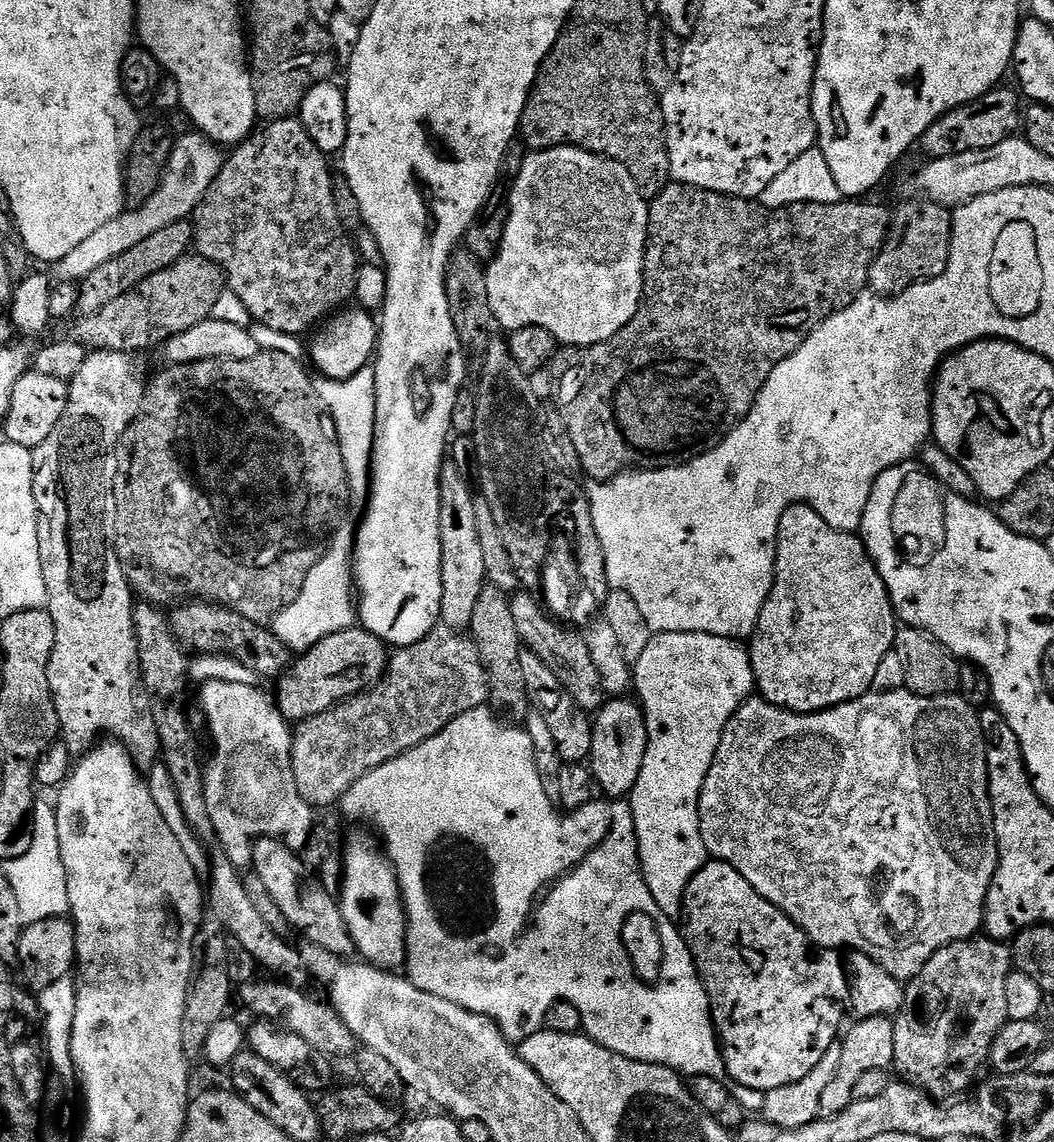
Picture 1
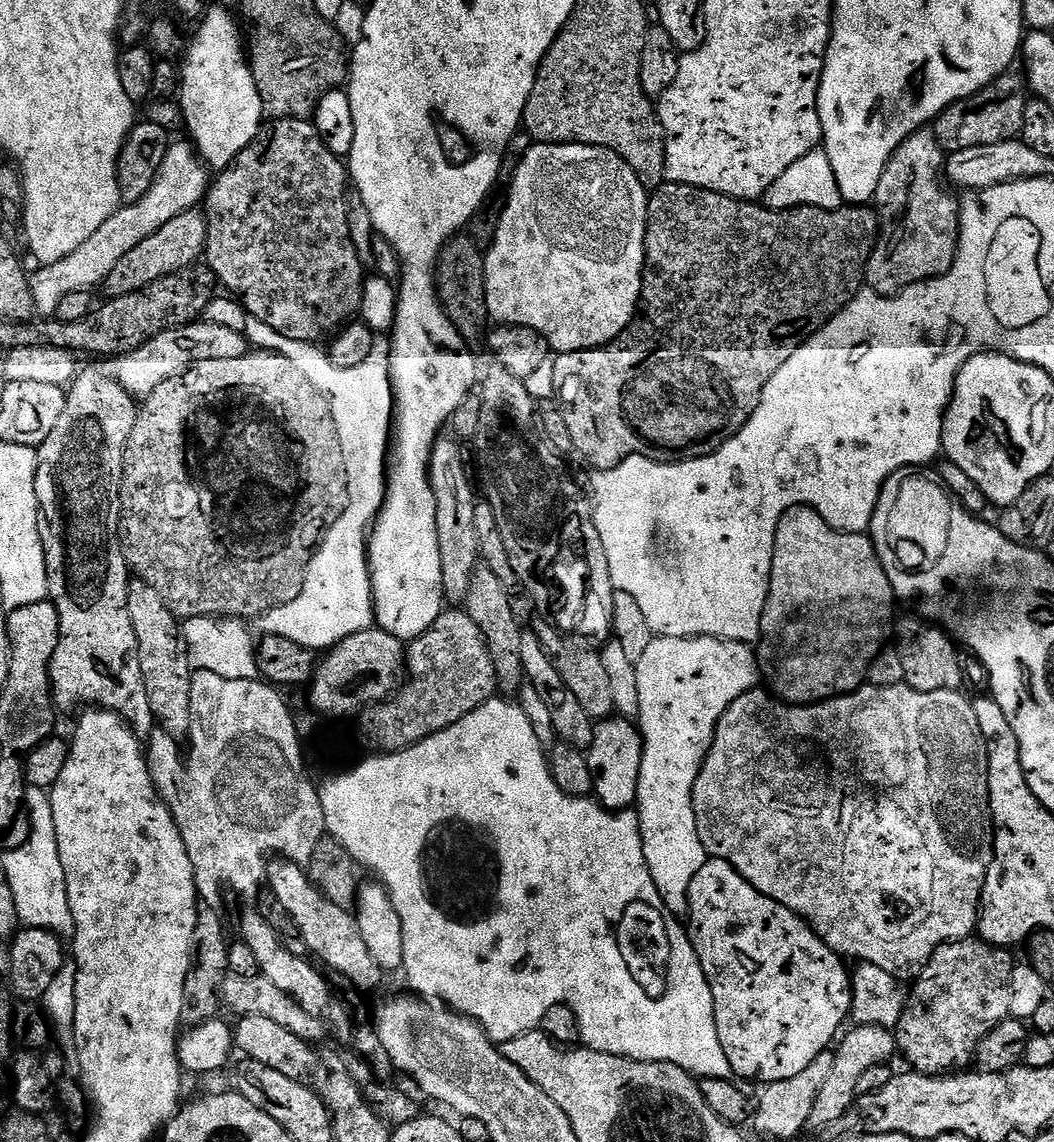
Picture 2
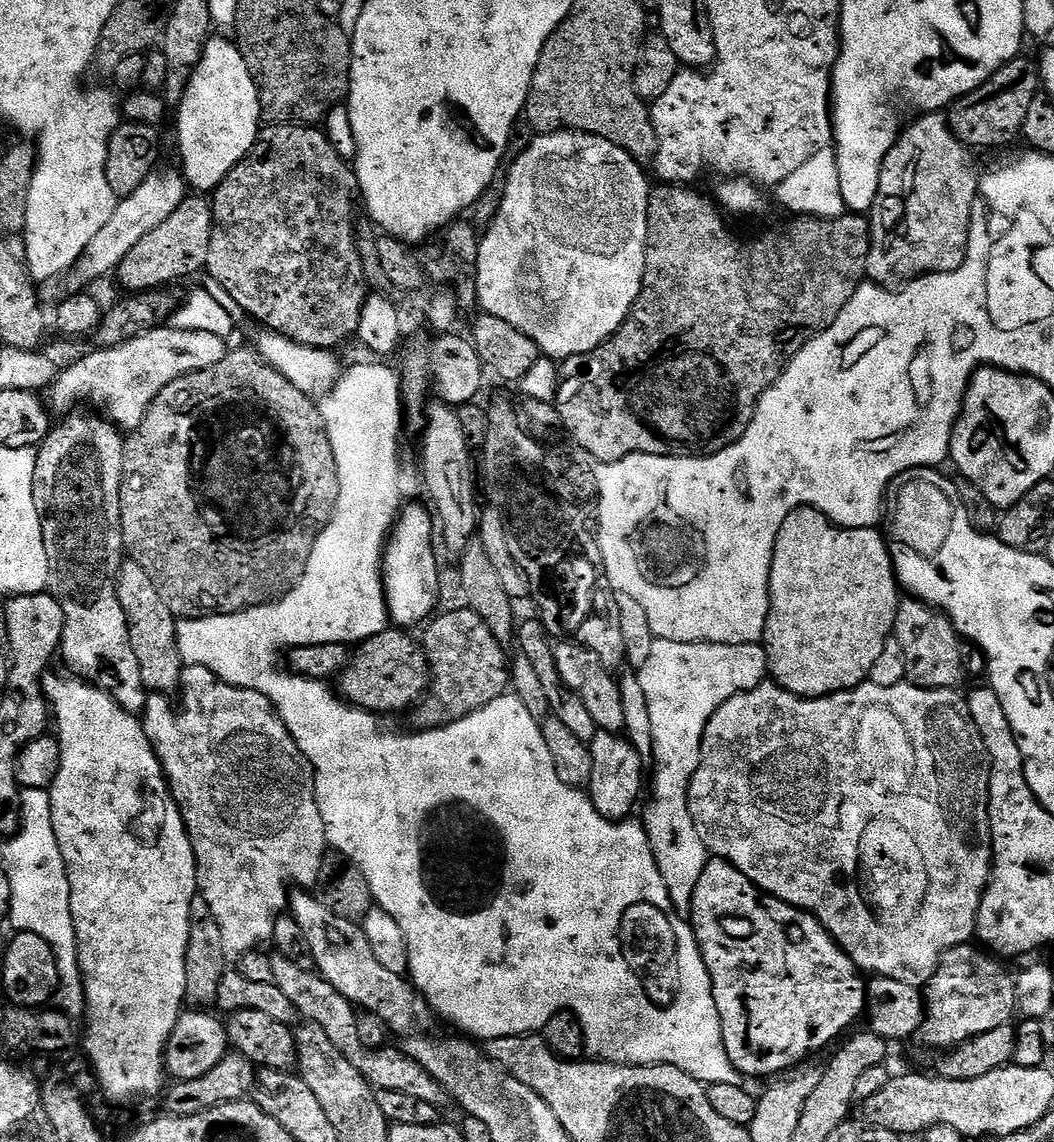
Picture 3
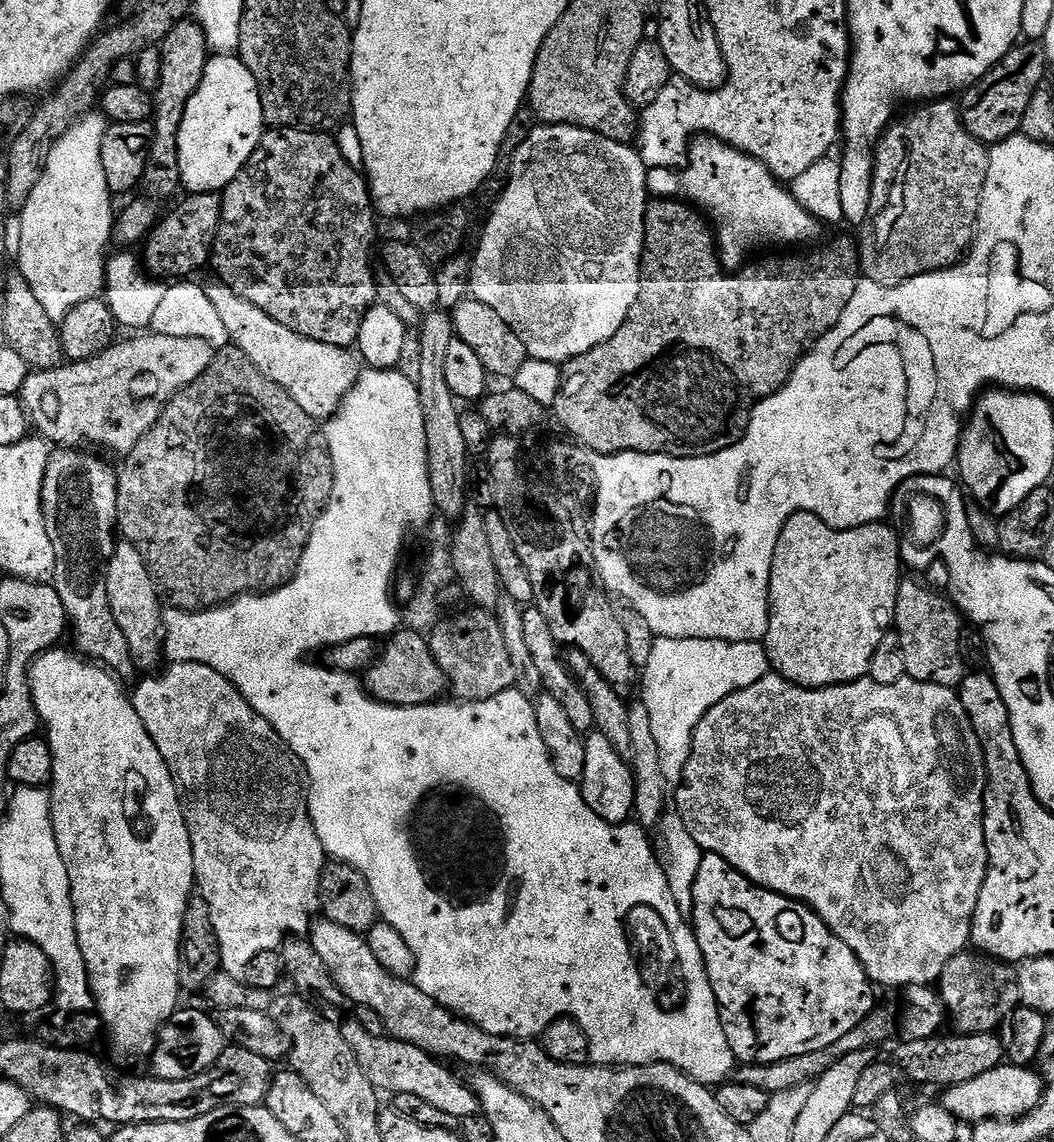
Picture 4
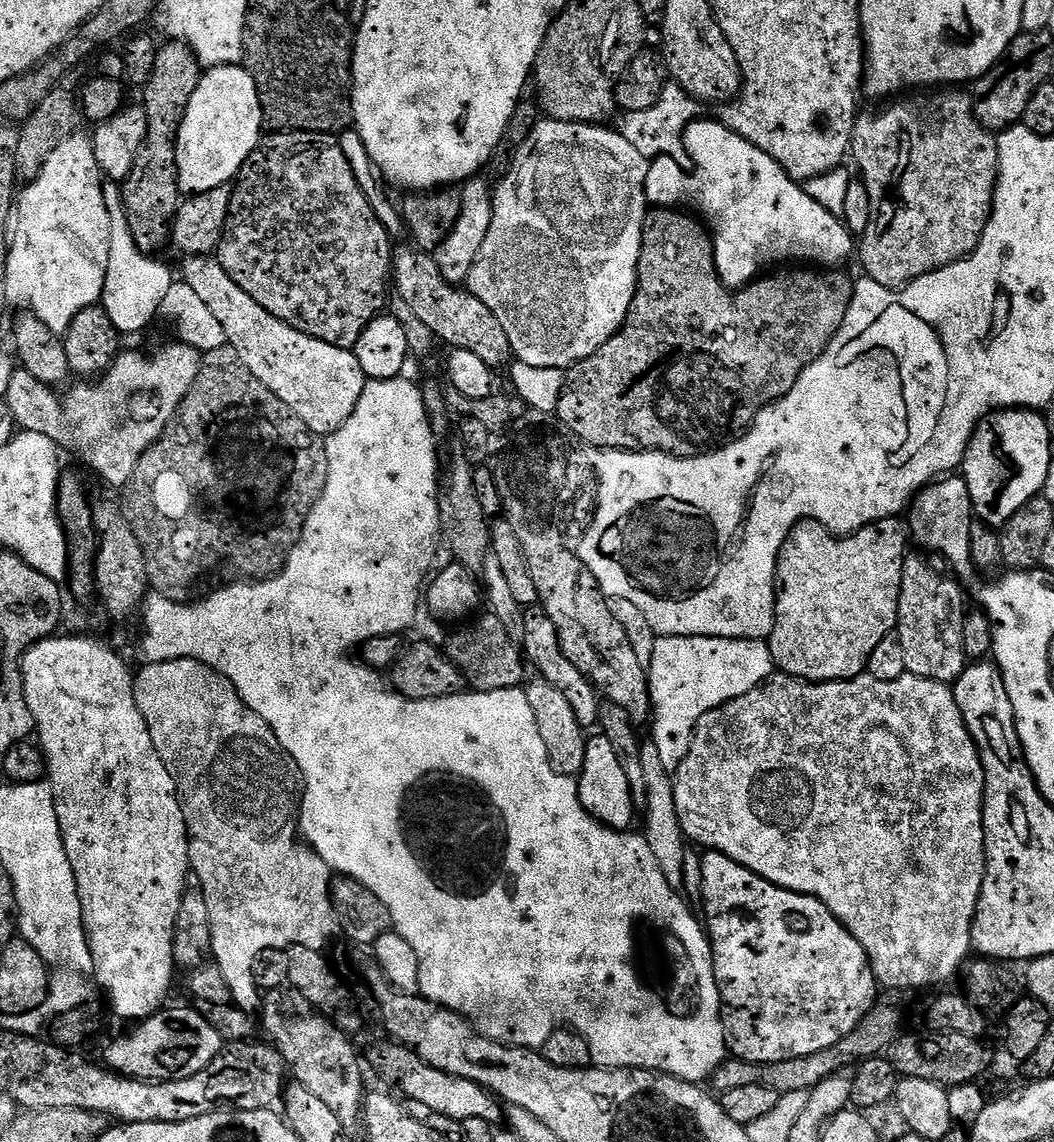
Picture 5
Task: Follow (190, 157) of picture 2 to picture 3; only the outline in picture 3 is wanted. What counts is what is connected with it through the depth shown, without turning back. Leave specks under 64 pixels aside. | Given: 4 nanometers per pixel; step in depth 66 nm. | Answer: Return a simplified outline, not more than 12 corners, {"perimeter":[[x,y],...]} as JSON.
{"perimeter":[[179,171],[117,199],[74,269],[100,280],[182,206]]}

